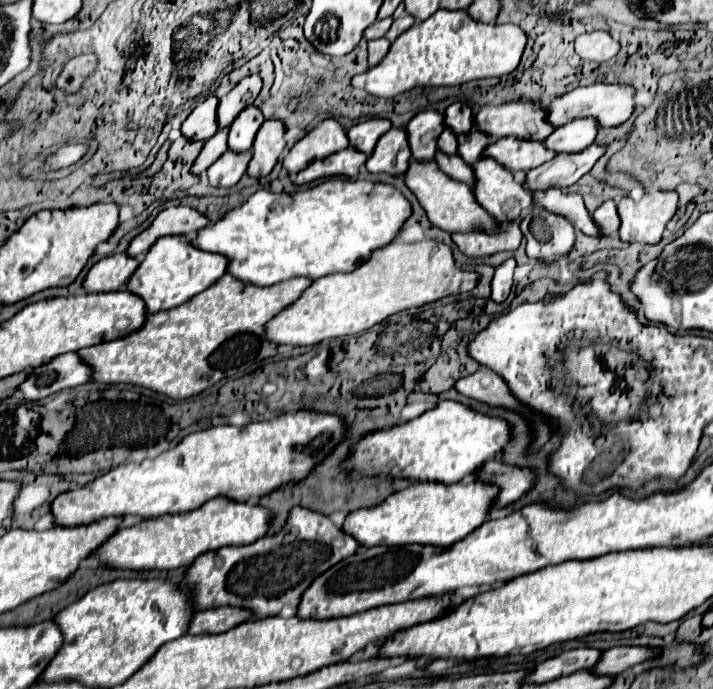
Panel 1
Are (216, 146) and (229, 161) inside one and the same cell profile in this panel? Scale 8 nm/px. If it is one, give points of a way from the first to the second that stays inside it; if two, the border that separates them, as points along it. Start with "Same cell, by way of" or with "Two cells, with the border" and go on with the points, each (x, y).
Two cells, with the border (205, 174), (208, 168), (229, 149)

